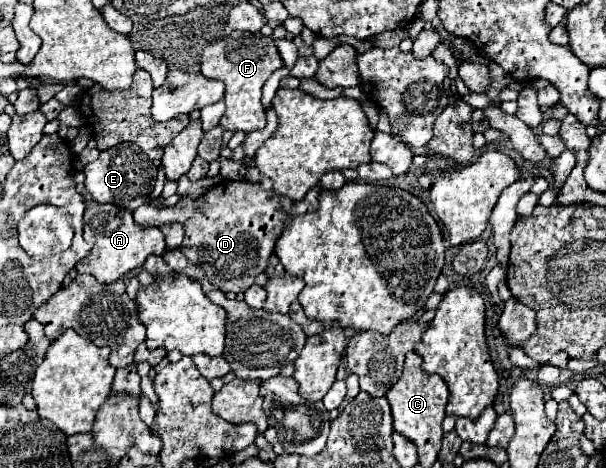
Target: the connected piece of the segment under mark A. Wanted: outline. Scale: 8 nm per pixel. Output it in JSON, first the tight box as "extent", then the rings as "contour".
{"extent":[77,192,165,284],"contour":[[[89,192],[83,194],[83,202],[85,202],[85,240],[89,244],[93,244],[89,256],[85,256],[83,260],[77,262],[77,272],[85,272],[95,276],[97,280],[101,280],[103,284],[109,284],[113,280],[123,278],[127,272],[141,268],[147,260],[147,256],[157,254],[161,256],[165,252],[165,238],[163,232],[159,228],[145,228],[135,224],[133,220],[133,212],[129,212],[127,208],[115,206],[115,204],[97,204]]]}

